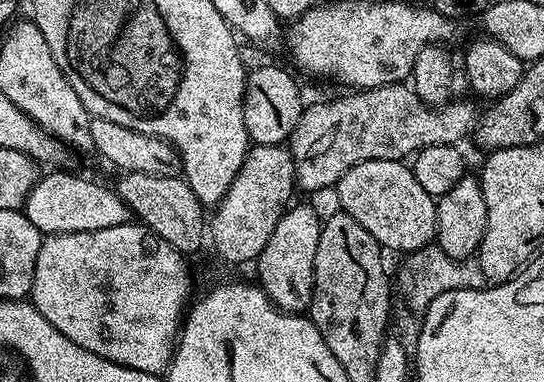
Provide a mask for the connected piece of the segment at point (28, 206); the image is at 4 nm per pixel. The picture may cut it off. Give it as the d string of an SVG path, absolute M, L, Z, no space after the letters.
M46 172L39 177L38 183L26 197L24 213L26 219L44 236L51 234L71 234L72 232L96 232L100 228L116 228L120 224L131 221L132 215L128 204L120 200L117 189L101 186L98 182L89 182L78 174L58 174L62 172Z

